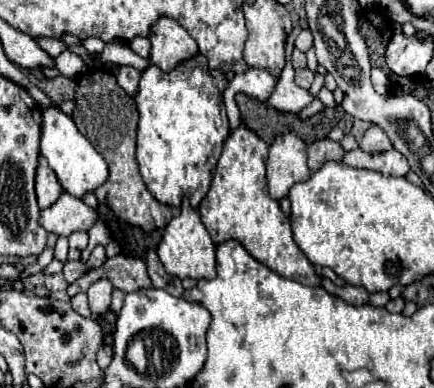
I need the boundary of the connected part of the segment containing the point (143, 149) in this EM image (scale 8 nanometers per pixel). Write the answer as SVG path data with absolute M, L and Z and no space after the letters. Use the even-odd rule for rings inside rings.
M201 54L179 64L171 72L163 72L157 66L149 66L141 74L139 92L135 96L139 110L139 130L137 130L139 172L153 198L167 206L181 206L183 196L199 186L201 174L205 170L209 172L215 170L215 164L223 150L223 142L229 136L229 122L225 122L221 106L223 92L217 90L213 76L209 72L203 72L203 68L205 68L205 58Z

